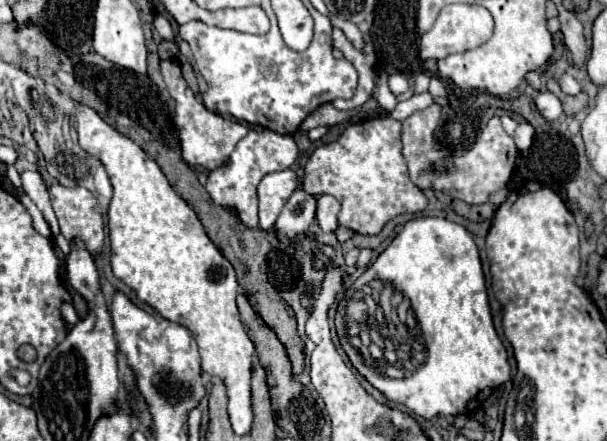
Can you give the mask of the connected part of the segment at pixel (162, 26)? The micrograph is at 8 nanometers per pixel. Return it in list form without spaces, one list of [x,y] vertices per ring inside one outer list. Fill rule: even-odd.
[[[156,16],[156,20],[154,20],[154,28],[158,30],[158,34],[164,38],[164,40],[172,40],[174,38],[174,34],[172,34],[172,26],[170,26],[170,22],[164,18],[164,16]]]

